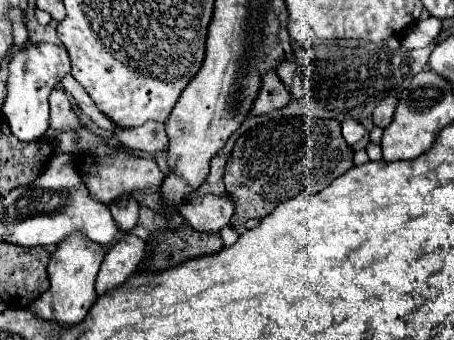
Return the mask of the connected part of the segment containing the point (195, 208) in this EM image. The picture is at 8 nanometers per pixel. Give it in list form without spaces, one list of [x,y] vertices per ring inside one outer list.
[[[201,196],[199,200],[181,204],[179,212],[191,228],[205,234],[215,234],[229,224],[233,216],[233,202],[227,196]]]

